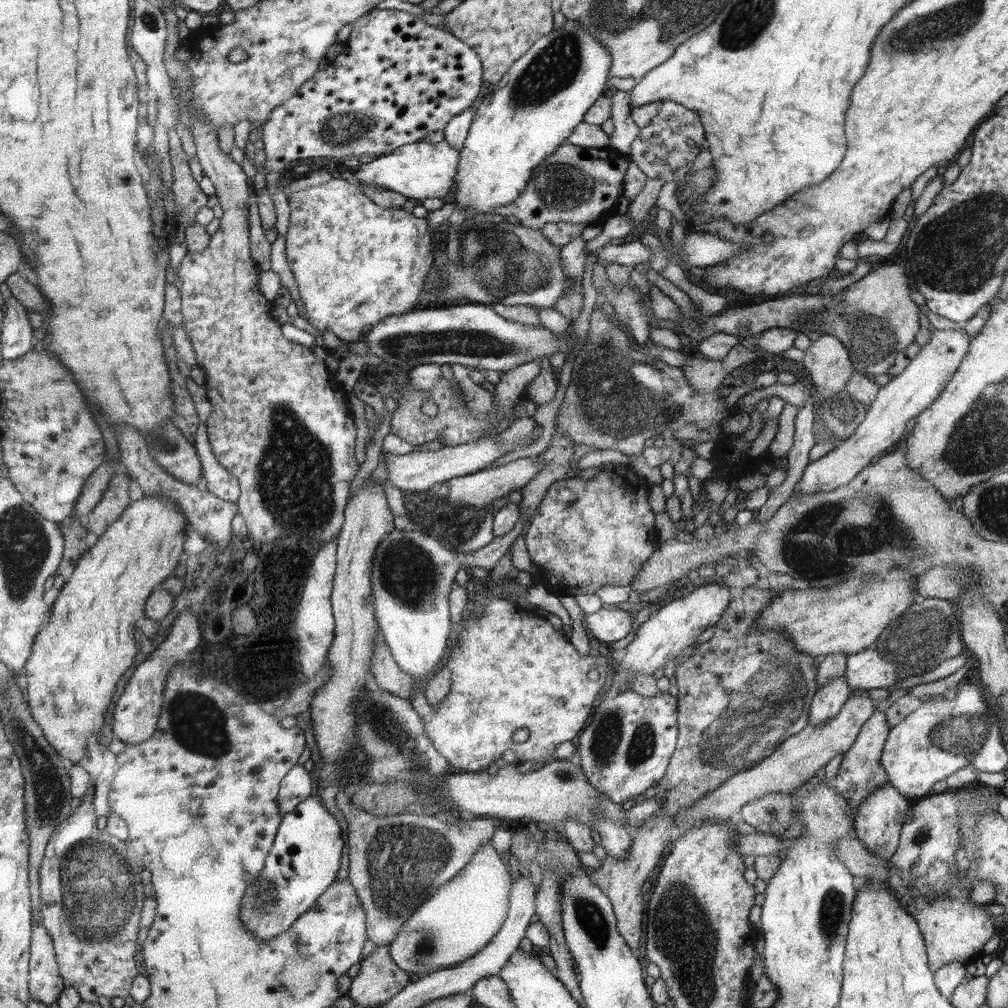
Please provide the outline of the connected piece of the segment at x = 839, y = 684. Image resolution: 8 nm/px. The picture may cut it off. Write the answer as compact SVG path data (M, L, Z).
M844 675L818 686L810 706L810 724L824 724L836 718L849 699L850 689Z

